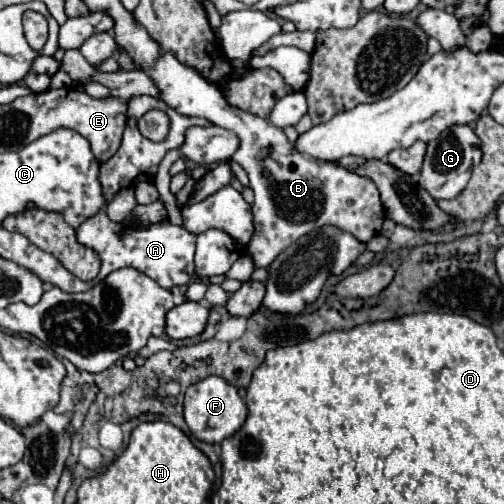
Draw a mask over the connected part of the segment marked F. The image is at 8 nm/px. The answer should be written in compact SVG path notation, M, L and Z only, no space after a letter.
M209 376L207 380L201 380L187 388L185 402L183 402L183 414L185 414L185 422L191 430L191 434L197 440L203 440L209 444L219 444L225 438L233 436L243 426L243 422L247 418L247 406L241 400L237 388L231 388L231 384L227 384L219 376Z

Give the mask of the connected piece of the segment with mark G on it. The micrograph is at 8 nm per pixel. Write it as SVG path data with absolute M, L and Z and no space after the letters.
M451 126L447 132L441 132L439 138L427 144L427 156L421 168L421 178L419 184L435 196L435 200L441 198L455 198L463 192L471 178L471 170L475 164L481 162L481 140L469 126Z

